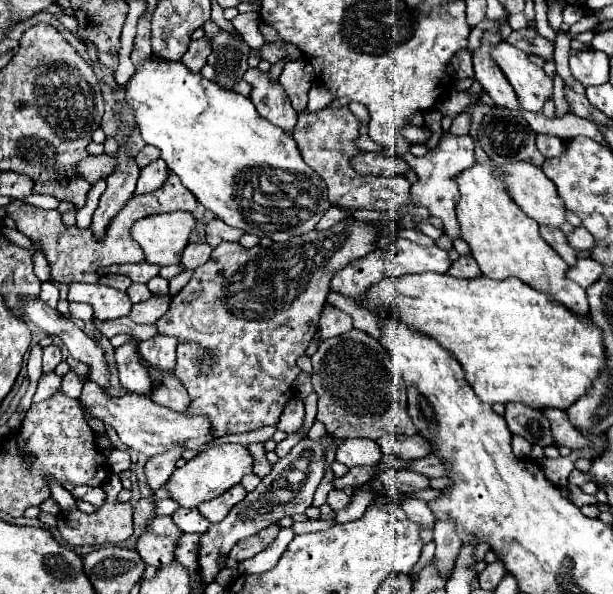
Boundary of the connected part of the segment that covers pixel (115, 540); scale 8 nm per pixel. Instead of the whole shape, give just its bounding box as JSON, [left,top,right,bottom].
[58,474,132,546]

